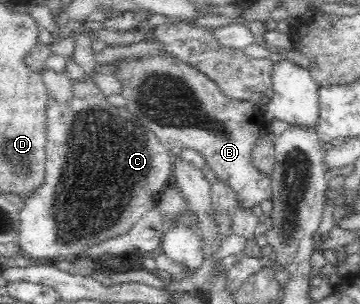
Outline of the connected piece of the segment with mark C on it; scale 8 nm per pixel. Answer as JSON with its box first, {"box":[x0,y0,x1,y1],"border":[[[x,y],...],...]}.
{"box":[17,71,174,259],"border":[[[84,71],[84,78],[80,80],[70,80],[72,83],[72,95],[66,102],[56,100],[48,92],[48,100],[46,100],[46,144],[44,144],[44,183],[28,198],[24,199],[21,209],[21,223],[17,236],[17,246],[19,246],[20,254],[29,258],[56,258],[60,256],[63,259],[68,256],[82,256],[91,246],[101,243],[103,240],[108,240],[112,237],[117,237],[127,232],[142,218],[145,212],[148,212],[154,206],[159,204],[162,191],[166,185],[172,181],[173,161],[174,157],[169,150],[161,143],[159,138],[145,124],[139,121],[137,116],[134,116],[127,107],[116,107],[111,105],[107,96],[102,93],[98,85],[94,83],[93,78]]]}

